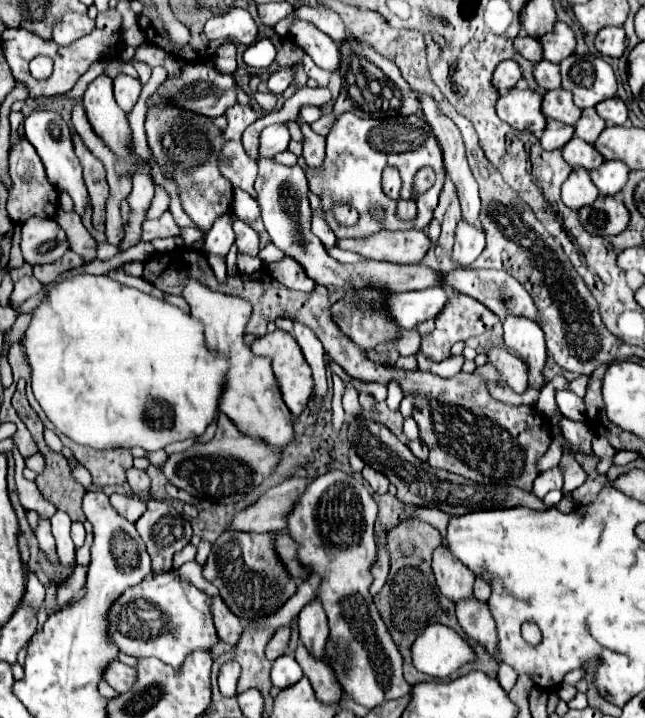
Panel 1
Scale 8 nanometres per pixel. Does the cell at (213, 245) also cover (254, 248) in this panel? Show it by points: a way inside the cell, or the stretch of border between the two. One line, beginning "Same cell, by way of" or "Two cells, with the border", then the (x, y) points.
Two cells, with the border (235, 245), (235, 234), (233, 231), (233, 225), (237, 219)

